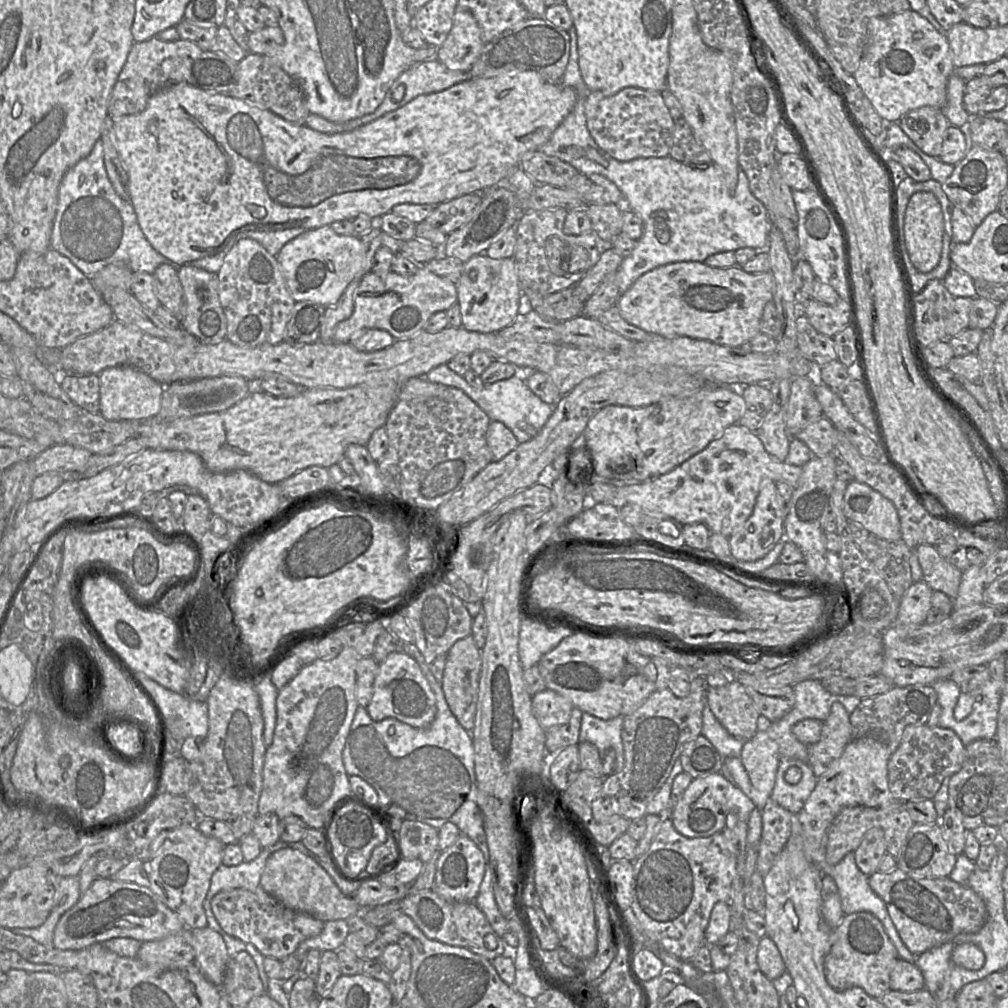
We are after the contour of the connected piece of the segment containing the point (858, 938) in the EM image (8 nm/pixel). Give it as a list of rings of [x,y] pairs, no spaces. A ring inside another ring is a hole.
[[[854,912],[844,915],[839,925],[832,930],[832,945],[825,957],[824,970],[828,983],[838,991],[853,987],[862,988],[872,998],[879,999],[889,990],[890,972],[898,955],[896,949],[886,934],[881,922],[868,912]]]

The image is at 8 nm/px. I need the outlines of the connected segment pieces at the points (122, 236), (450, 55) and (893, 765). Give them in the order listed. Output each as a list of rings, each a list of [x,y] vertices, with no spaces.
[[[98,140],[92,151],[64,175],[58,190],[56,215],[52,225],[50,248],[67,257],[81,272],[93,277],[104,267],[121,263],[133,272],[153,274],[158,266],[169,263],[158,253],[143,234],[133,206],[114,190],[104,165],[103,145]]]
[[[458,6],[453,26],[443,44],[438,47],[437,57],[450,70],[468,72],[483,46],[476,19],[469,10]]]
[[[921,723],[908,726],[903,733],[901,744],[888,761],[888,786],[894,800],[901,802],[932,800],[942,784],[961,769],[964,757],[965,745],[953,730]]]

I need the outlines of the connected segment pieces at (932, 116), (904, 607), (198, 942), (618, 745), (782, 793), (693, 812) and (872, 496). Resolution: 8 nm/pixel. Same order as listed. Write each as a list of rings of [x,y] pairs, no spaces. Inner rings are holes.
[[[924,106],[908,112],[897,122],[924,154],[937,157],[950,123],[941,108]]]
[[[924,580],[913,583],[899,601],[896,623],[894,624],[924,623],[931,609],[933,592]]]
[[[209,927],[191,930],[195,950],[194,964],[208,981],[220,986],[230,959],[222,934]]]
[[[583,713],[582,715],[580,742],[591,743],[600,753],[608,749],[614,750],[615,764],[613,773],[620,772],[624,767],[623,723],[623,716],[602,720],[588,713]]]
[[[780,757],[775,785],[770,799],[792,814],[798,815],[815,789],[817,782],[818,778],[806,762],[788,757]],[[791,767],[799,768],[802,772],[801,779],[796,784],[789,784],[784,778],[786,771]]]
[[[721,773],[710,774],[694,779],[678,799],[671,820],[675,829],[687,838],[706,838],[722,830],[726,826],[727,816],[734,814],[736,828],[739,823],[748,822],[751,812],[755,809],[753,801],[747,797],[735,784]]]
[[[848,482],[843,513],[850,522],[861,524],[879,538],[901,540],[900,520],[894,504],[867,484]]]

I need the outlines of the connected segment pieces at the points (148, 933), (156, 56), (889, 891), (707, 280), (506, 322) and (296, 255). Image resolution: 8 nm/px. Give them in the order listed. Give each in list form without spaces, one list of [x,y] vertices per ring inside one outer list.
[[[110,878],[95,880],[78,902],[59,919],[53,934],[53,948],[80,950],[113,938],[132,938],[141,942],[163,939],[181,931],[184,922],[149,888]]]
[[[152,37],[134,42],[111,92],[108,104],[109,121],[142,112],[154,94],[178,83],[227,95],[236,86],[237,66],[238,62],[234,62],[224,53],[203,50],[193,42],[181,38],[163,41]]]
[[[896,868],[869,875],[868,883],[884,901],[902,942],[915,956],[952,942],[959,934],[976,933],[987,921],[984,900],[970,887],[949,878],[913,878]]]
[[[675,262],[641,275],[621,294],[616,306],[630,324],[664,338],[685,336],[714,344],[742,347],[760,333],[760,321],[765,305],[772,300],[775,282],[770,272],[747,273],[740,266],[714,268],[702,262]]]
[[[481,253],[464,263],[457,283],[457,305],[461,312],[461,327],[468,331],[480,333],[496,333],[509,326],[520,311],[522,286],[519,281],[516,264],[512,257],[494,259]]]
[[[329,225],[305,230],[287,242],[276,255],[287,288],[296,302],[314,302],[329,307],[363,268],[365,247],[358,236],[337,234]]]

